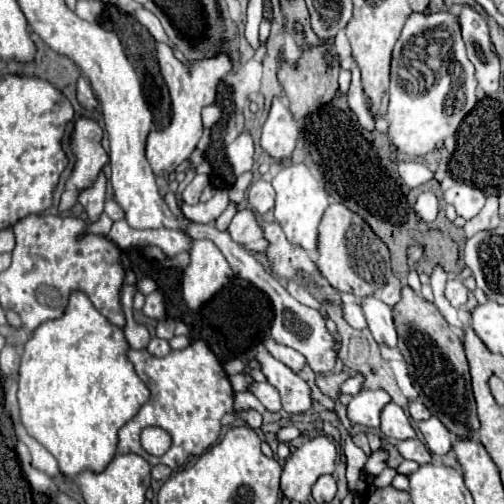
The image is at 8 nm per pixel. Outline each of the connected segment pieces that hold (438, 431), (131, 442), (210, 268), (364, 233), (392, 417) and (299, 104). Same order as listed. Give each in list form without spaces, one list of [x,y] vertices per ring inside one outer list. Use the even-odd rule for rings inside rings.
[[[431,417],[427,421],[419,421],[417,427],[423,433],[427,449],[431,453],[445,455],[445,453],[451,451],[451,447],[453,447],[453,435],[449,433],[449,429],[437,417]]]
[[[203,339],[193,341],[181,351],[171,351],[161,359],[151,357],[145,349],[129,349],[129,361],[135,365],[139,379],[151,391],[151,399],[129,423],[119,429],[119,453],[137,453],[145,457],[151,467],[163,463],[175,469],[183,465],[189,455],[201,455],[219,439],[221,417],[233,409],[233,389],[227,373]],[[149,425],[165,429],[173,439],[169,451],[161,457],[149,455],[139,443],[139,433]]]
[[[209,239],[191,241],[191,261],[183,271],[183,299],[191,309],[201,307],[233,277],[229,263]]]
[[[341,203],[327,207],[319,225],[319,259],[317,267],[329,285],[343,293],[369,297],[387,283],[391,257],[387,245],[371,231],[371,227]]]
[[[395,403],[385,405],[385,409],[381,411],[381,431],[383,431],[385,437],[397,439],[397,441],[405,441],[405,439],[415,439],[417,437],[409,417]]]
[[[327,41],[319,47],[303,51],[303,57],[301,57],[301,63],[297,69],[281,65],[279,81],[283,85],[287,99],[289,99],[289,107],[291,107],[291,113],[295,119],[303,119],[303,117],[311,115],[313,111],[321,109],[323,105],[327,105],[331,99],[335,99],[339,71],[341,71],[341,67],[337,61],[337,51],[335,51],[333,41]]]

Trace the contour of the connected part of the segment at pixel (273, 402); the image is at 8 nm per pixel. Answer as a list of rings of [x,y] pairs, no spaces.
[[[253,381],[253,383],[249,383],[249,387],[247,387],[265,407],[267,407],[267,411],[279,411],[281,409],[281,399],[279,399],[279,393],[277,393],[277,389],[271,385],[271,383],[257,383],[257,381]]]

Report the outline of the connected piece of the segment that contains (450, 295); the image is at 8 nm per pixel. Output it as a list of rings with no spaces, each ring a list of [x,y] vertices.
[[[453,279],[453,281],[447,281],[447,287],[445,287],[445,297],[449,299],[449,303],[453,307],[461,307],[465,305],[467,301],[467,287],[463,285],[461,279]]]

